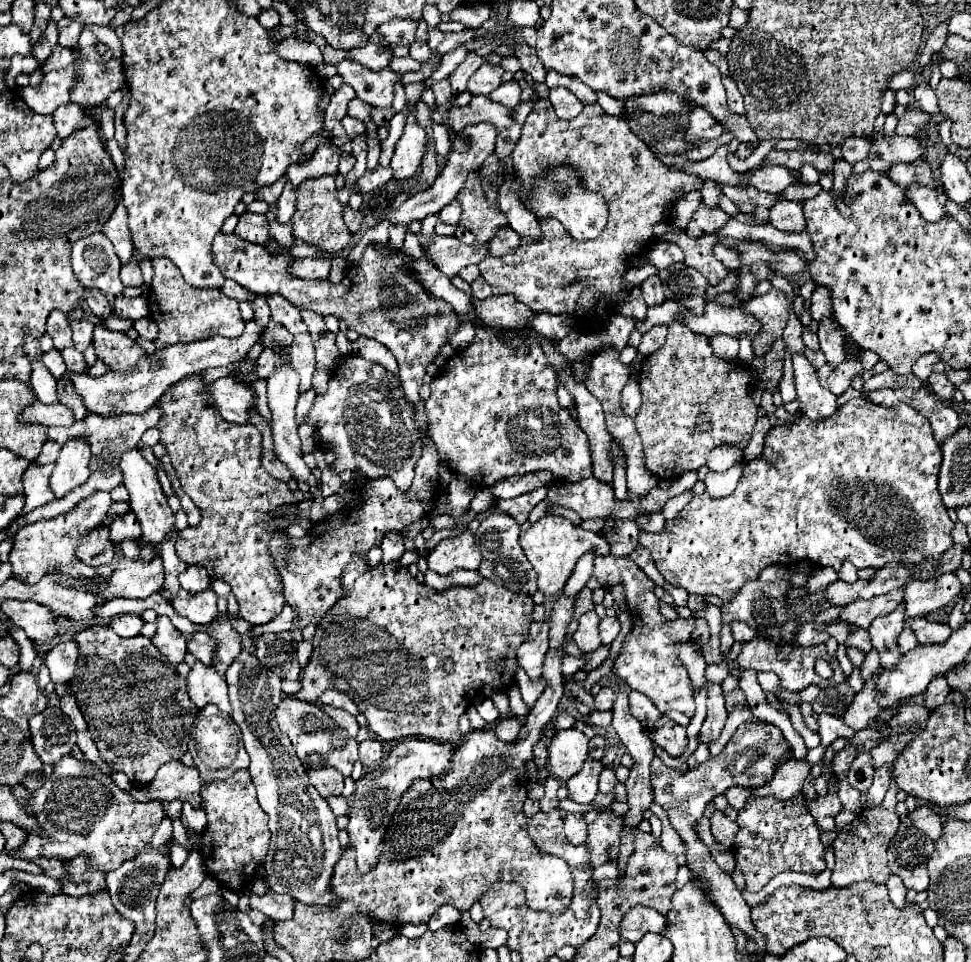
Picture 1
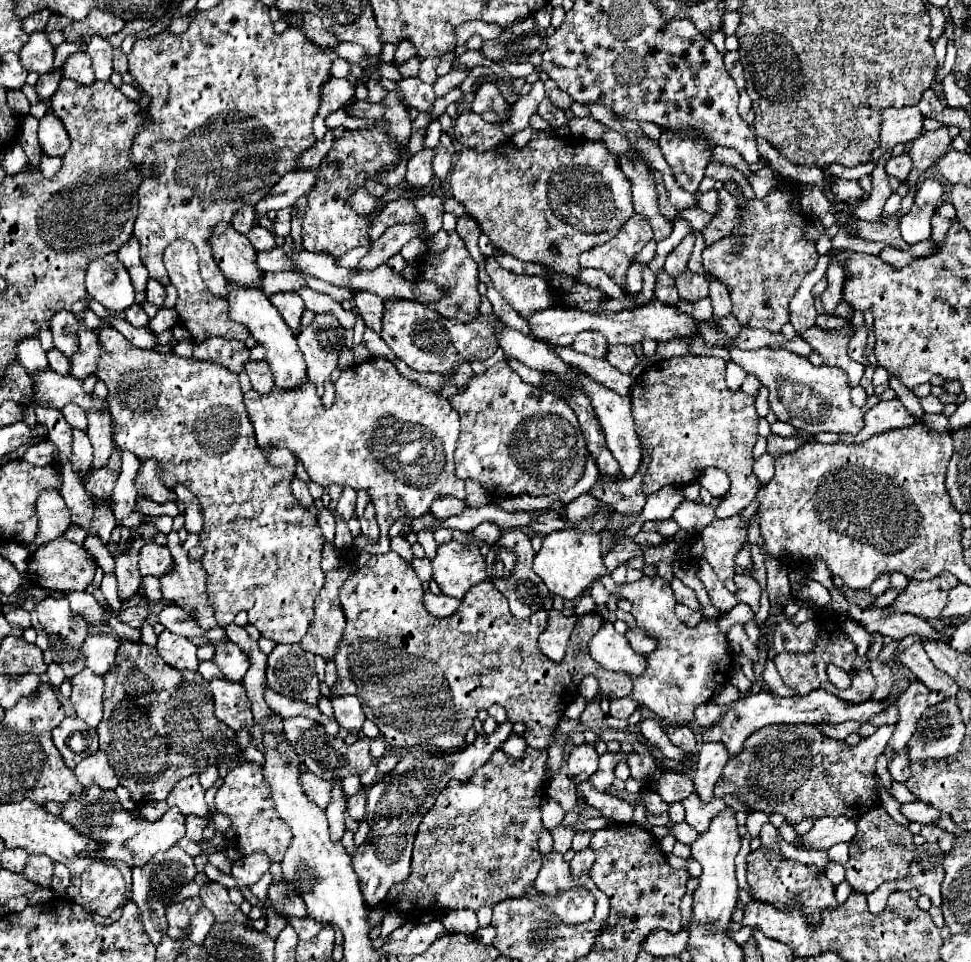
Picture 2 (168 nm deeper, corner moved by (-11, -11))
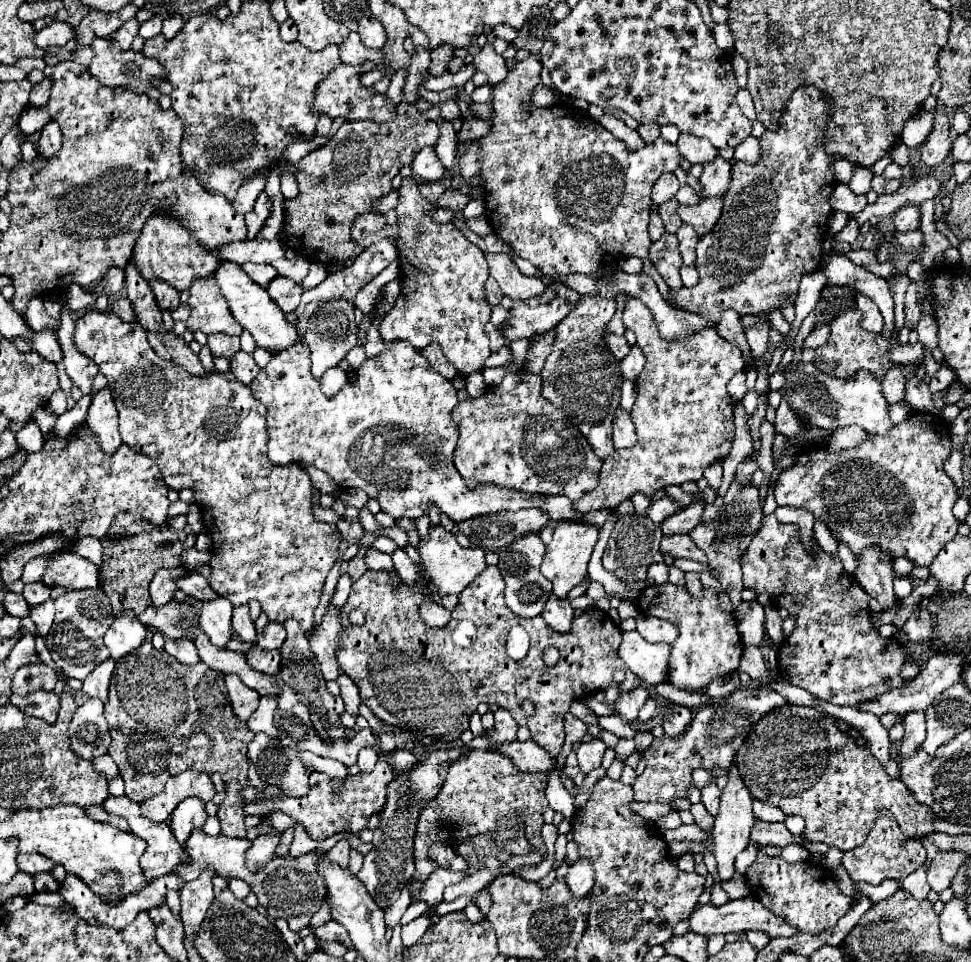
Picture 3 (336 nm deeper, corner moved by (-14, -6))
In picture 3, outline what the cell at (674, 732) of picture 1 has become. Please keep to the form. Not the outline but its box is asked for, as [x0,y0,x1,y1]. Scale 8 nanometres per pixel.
[663,704,691,736]

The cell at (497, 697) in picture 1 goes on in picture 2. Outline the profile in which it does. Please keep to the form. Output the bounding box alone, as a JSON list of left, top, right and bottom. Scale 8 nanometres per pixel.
[352,721,514,907]

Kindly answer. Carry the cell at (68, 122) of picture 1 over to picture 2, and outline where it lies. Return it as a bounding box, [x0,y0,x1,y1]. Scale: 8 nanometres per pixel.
[38,111,70,157]

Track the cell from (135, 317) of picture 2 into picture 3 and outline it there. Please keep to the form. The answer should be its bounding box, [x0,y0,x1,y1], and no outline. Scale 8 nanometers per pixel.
[111,298,135,322]

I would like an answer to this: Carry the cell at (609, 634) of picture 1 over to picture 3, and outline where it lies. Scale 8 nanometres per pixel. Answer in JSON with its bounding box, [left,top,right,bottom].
[637,614,679,644]

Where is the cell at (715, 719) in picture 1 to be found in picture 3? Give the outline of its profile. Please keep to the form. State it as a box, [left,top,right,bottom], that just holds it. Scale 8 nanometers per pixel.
[701,780,721,816]

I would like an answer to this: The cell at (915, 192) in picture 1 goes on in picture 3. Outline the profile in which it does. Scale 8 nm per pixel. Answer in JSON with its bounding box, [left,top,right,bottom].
[893,204,921,232]

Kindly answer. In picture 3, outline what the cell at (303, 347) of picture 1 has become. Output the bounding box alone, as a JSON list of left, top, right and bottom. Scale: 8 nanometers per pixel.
[303,300,357,378]

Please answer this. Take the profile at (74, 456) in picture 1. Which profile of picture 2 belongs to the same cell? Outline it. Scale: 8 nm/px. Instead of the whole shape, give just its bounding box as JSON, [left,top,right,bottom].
[88,411,112,471]

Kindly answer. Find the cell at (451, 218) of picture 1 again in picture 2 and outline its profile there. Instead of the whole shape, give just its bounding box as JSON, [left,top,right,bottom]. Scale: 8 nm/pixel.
[419,235,480,323]

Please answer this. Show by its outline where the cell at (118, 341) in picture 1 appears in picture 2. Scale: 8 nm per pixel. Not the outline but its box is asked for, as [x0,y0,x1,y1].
[96,323,324,643]

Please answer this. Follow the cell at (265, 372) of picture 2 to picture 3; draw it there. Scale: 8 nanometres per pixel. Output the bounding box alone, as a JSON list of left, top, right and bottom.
[231,352,259,386]

